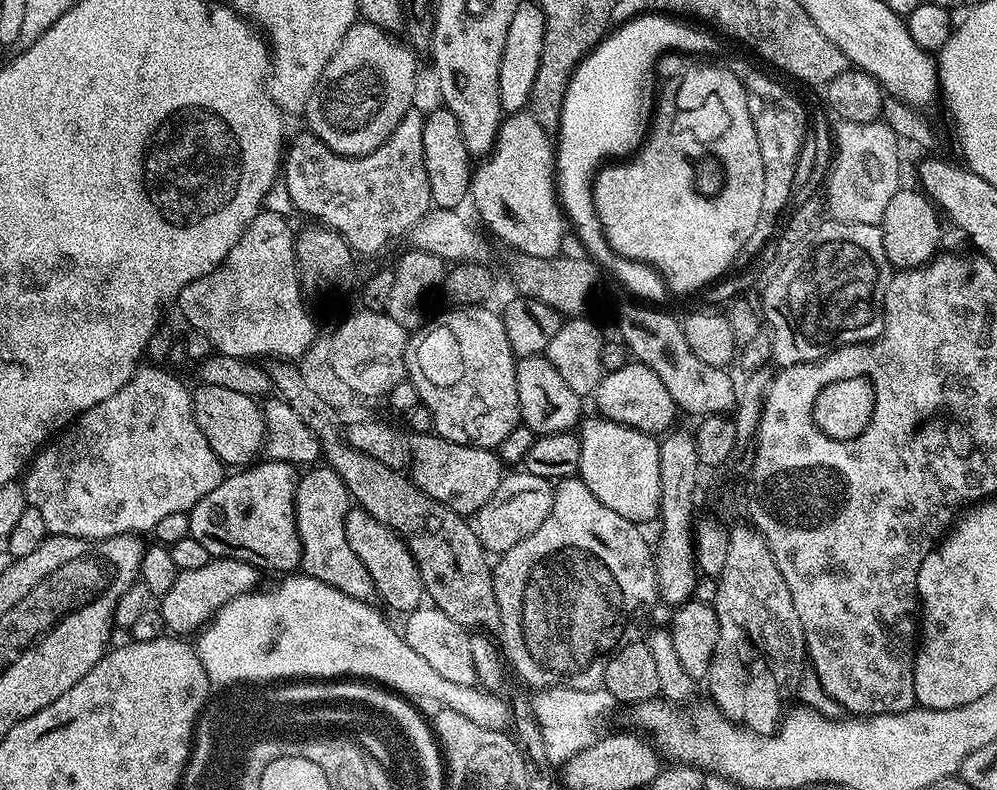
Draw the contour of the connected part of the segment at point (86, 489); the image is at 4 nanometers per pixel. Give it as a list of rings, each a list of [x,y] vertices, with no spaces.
[[[147,367],[133,371],[118,394],[110,394],[106,402],[98,402],[98,406],[77,416],[33,456],[22,480],[24,492],[29,505],[42,510],[51,535],[105,540],[123,532],[148,534],[166,514],[188,512],[224,480],[225,465],[210,450],[210,442],[192,417],[189,389],[184,389],[171,371]]]

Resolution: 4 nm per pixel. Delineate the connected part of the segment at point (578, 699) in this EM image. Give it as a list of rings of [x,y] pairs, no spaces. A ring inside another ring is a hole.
[[[603,686],[594,690],[545,688],[534,696],[536,720],[545,738],[546,754],[553,765],[562,766],[574,754],[586,750],[602,735],[604,716],[617,707],[617,700]]]

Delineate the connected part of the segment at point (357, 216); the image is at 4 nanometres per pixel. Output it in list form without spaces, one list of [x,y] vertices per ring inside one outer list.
[[[409,108],[390,138],[365,156],[340,156],[307,130],[291,137],[282,161],[282,183],[290,190],[293,209],[309,216],[309,221],[333,228],[359,255],[376,256],[399,236],[407,237],[433,207],[422,150],[425,113],[418,108]]]

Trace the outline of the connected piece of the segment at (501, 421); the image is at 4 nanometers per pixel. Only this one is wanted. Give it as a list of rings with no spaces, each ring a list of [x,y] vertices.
[[[484,304],[452,306],[447,310],[449,312],[438,313],[433,320],[431,317],[409,335],[404,359],[407,379],[418,390],[421,405],[428,407],[433,415],[435,435],[466,446],[499,449],[502,438],[520,424],[516,385],[518,357],[512,351],[510,338],[506,338],[499,311],[491,312]]]

